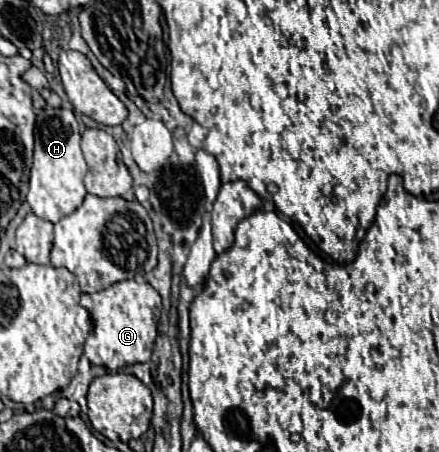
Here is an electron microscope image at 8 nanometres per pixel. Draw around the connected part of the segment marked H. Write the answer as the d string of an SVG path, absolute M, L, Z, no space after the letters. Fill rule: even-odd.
M48 106L36 116L34 140L34 164L30 171L30 190L26 202L38 218L50 220L54 224L60 218L70 216L86 196L86 160L80 150L80 124L76 122L72 110Z

